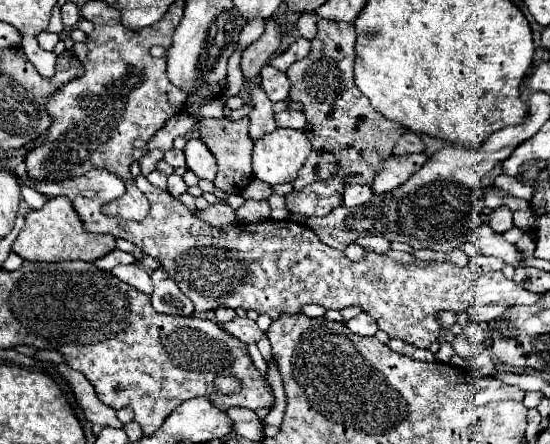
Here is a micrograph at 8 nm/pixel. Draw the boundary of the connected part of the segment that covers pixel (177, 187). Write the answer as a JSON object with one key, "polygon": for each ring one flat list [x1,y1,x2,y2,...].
{"polygon":[[171,175,171,177,169,177,169,193,171,193,173,197,179,197,179,195,185,193,185,191,187,191,187,185,185,185,183,177]]}

